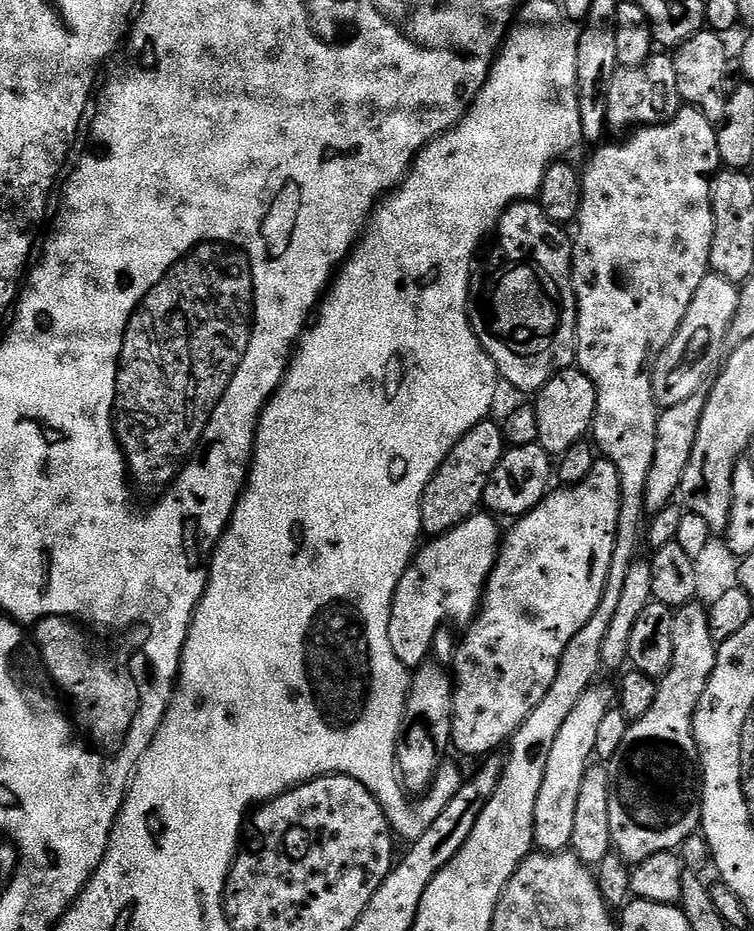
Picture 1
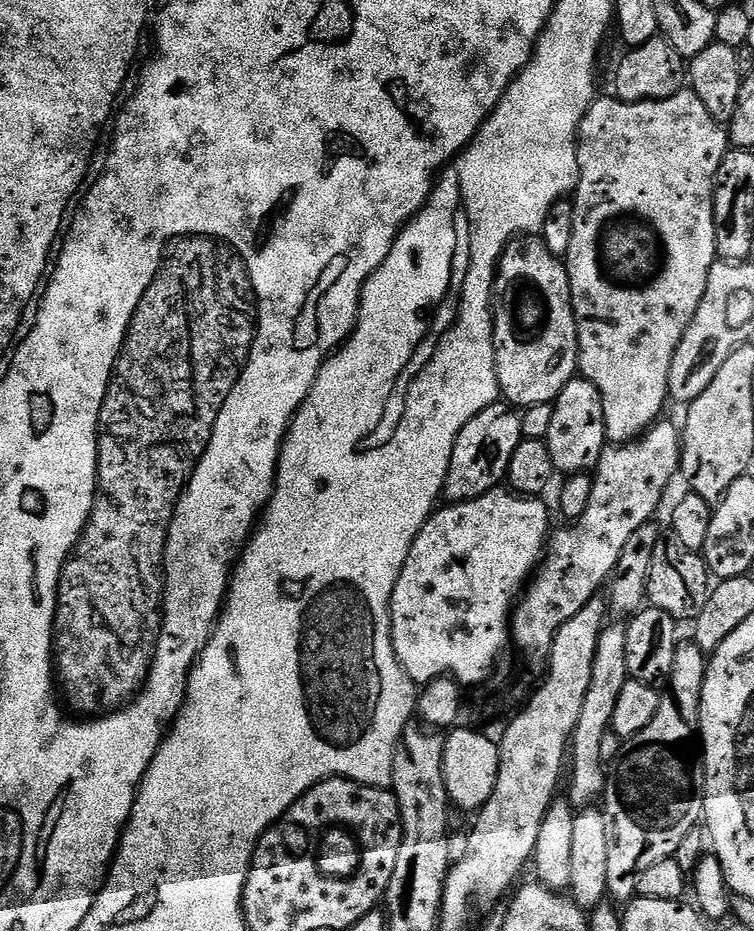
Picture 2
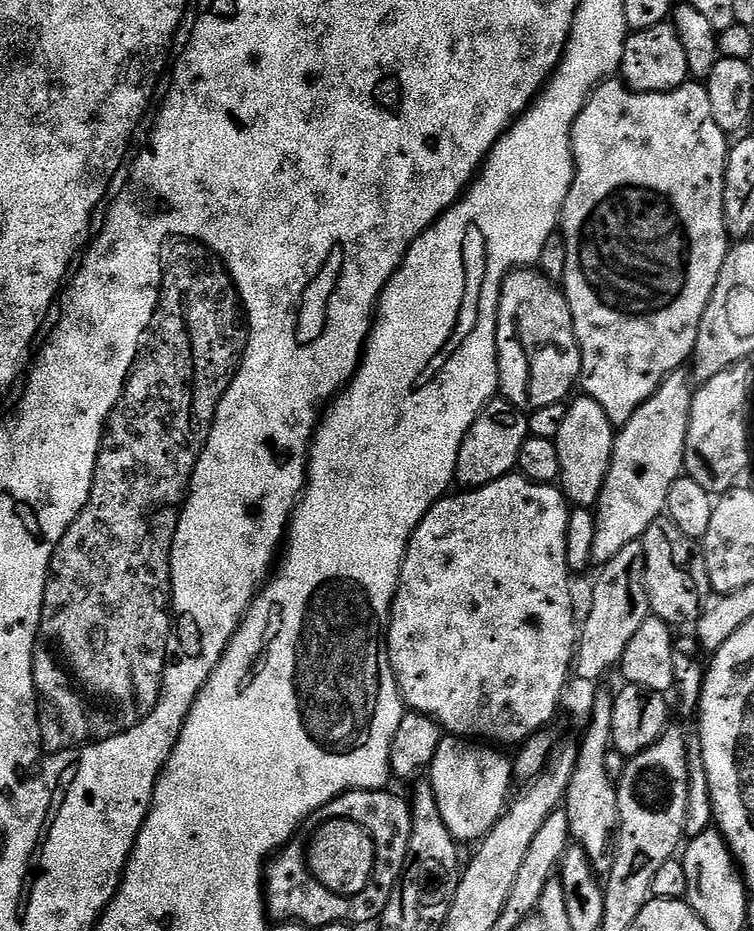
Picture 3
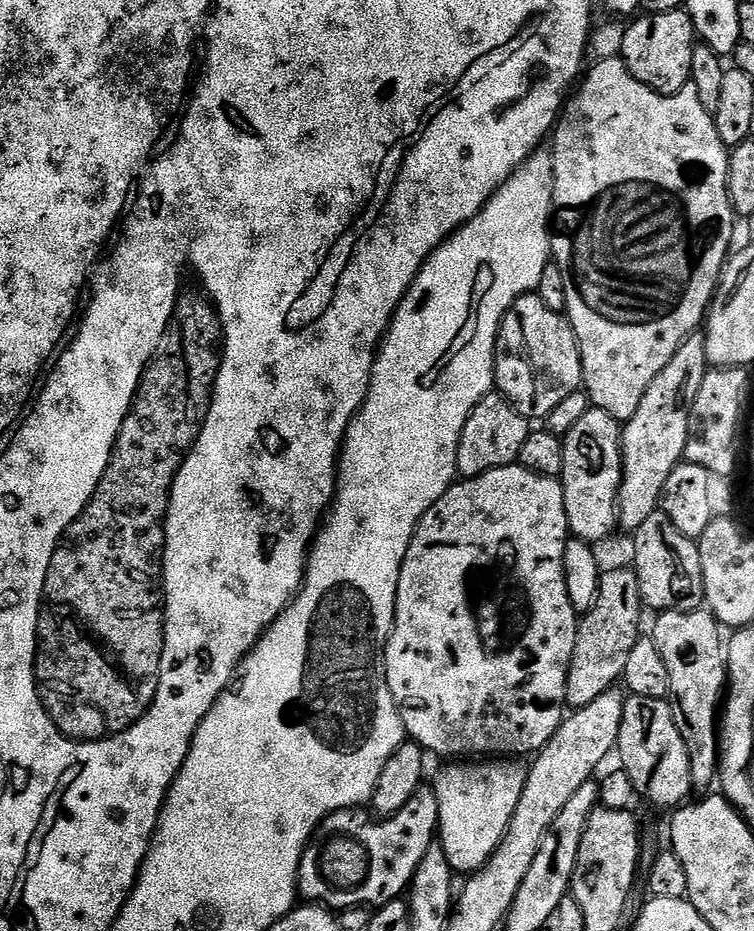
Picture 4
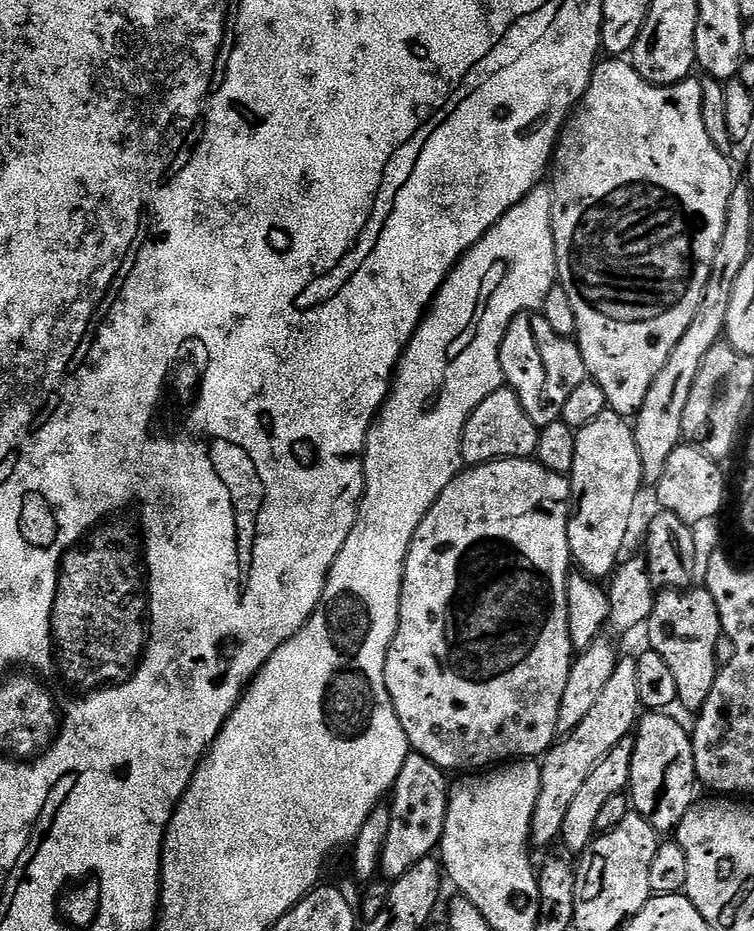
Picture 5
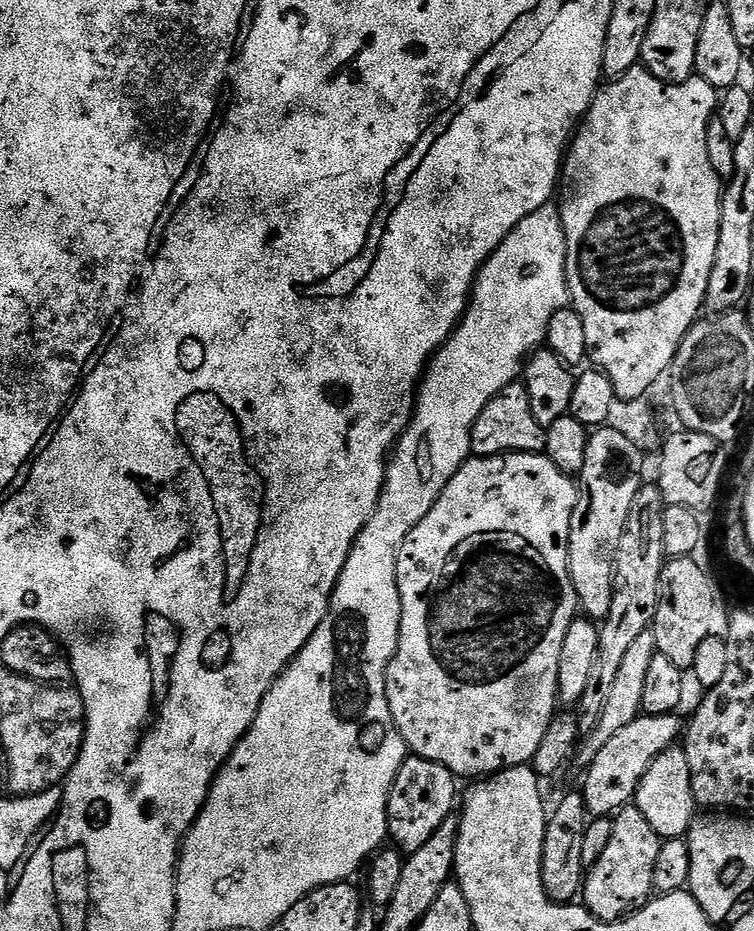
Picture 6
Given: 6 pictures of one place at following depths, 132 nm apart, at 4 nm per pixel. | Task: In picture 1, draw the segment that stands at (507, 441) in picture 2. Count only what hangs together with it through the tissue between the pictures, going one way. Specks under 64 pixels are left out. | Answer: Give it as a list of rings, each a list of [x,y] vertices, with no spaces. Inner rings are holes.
[[[489,418],[478,422],[478,426],[474,426],[474,430],[465,434],[454,446],[454,450],[450,450],[446,462],[442,462],[442,466],[430,478],[422,494],[420,507],[420,527],[425,537],[435,538],[446,534],[466,518],[477,515],[478,509],[483,505],[486,482],[490,482],[494,466],[498,466],[506,451],[504,429],[494,421],[495,419]]]

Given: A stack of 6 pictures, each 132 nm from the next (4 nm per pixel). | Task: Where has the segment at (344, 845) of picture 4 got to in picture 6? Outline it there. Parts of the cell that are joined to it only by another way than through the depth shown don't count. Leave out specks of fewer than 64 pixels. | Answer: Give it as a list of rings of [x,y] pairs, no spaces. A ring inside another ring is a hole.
[[[409,755],[408,759],[405,760],[404,765],[402,766],[402,770],[398,770],[398,778],[394,782],[394,786],[388,795],[388,834],[391,843],[405,854],[411,854],[414,850],[419,850],[419,848],[433,836],[434,830],[438,830],[438,826],[442,826],[442,822],[446,822],[446,818],[457,811],[458,792],[456,796],[456,784],[458,784],[458,777],[456,777],[456,775],[450,770],[446,770],[446,766],[442,766],[438,762],[430,762],[421,756]]]

